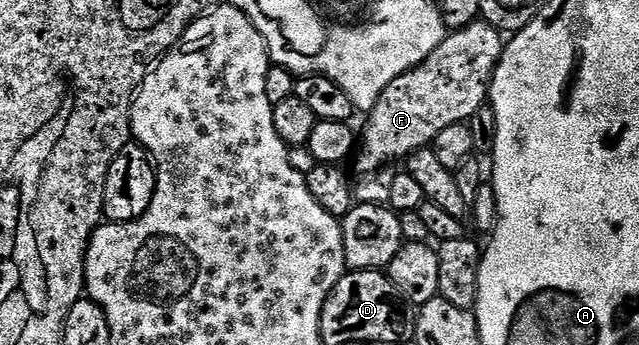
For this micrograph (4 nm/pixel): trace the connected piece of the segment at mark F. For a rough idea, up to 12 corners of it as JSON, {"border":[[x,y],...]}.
{"border":[[447,32],[368,111],[362,175],[487,104],[504,37]]}

